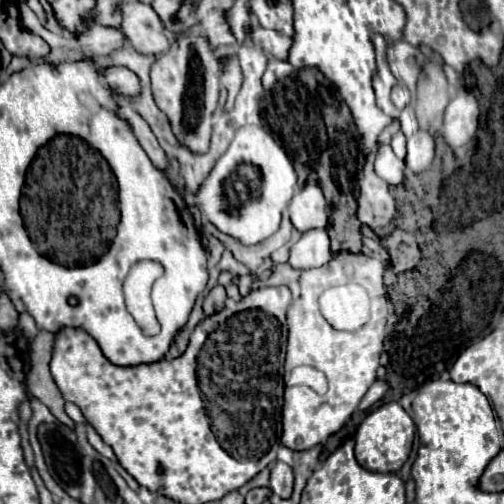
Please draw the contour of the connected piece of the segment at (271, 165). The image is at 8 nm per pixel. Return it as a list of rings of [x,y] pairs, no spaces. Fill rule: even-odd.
[[[243,126],[199,190],[195,194],[185,192],[185,202],[199,208],[203,218],[223,234],[243,242],[243,246],[253,246],[279,230],[281,214],[295,194],[295,182],[297,174],[293,164],[273,136],[261,126]]]

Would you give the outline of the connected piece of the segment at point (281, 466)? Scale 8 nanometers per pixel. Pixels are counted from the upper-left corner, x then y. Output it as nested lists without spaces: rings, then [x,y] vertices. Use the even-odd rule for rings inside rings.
[[[275,462],[271,468],[271,492],[279,498],[291,498],[293,492],[293,470],[285,462]]]

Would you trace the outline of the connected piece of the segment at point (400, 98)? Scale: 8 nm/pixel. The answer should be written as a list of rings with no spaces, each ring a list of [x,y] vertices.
[[[397,84],[397,86],[393,88],[393,92],[391,92],[391,100],[393,100],[393,104],[395,104],[399,110],[403,110],[403,108],[411,102],[411,94],[409,94],[409,90],[407,90],[403,84]]]

